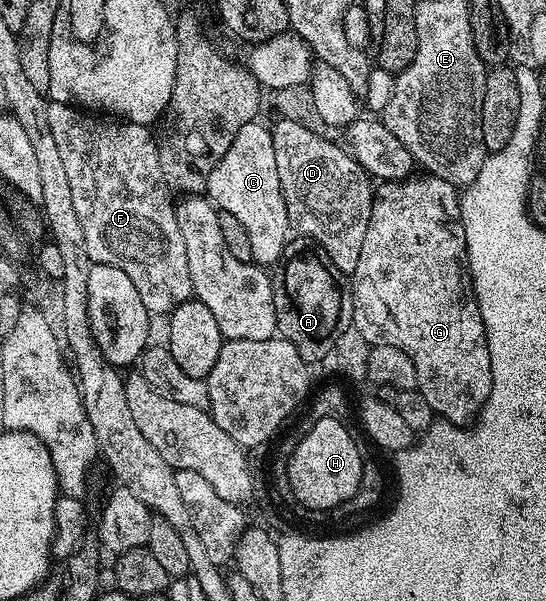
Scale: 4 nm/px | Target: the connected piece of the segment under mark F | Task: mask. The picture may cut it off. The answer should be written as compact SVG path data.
M55 102L49 103L46 119L50 122L50 134L54 134L54 142L62 153L74 211L78 213L78 222L82 225L82 238L86 238L89 260L93 264L118 266L118 270L123 270L126 278L134 282L138 294L142 294L142 306L146 306L150 314L170 314L182 302L193 299L186 242L182 242L176 204L171 200L173 197L160 169L160 150L154 132L152 136L153 129L146 124L120 123L112 118L101 118L71 104Z

